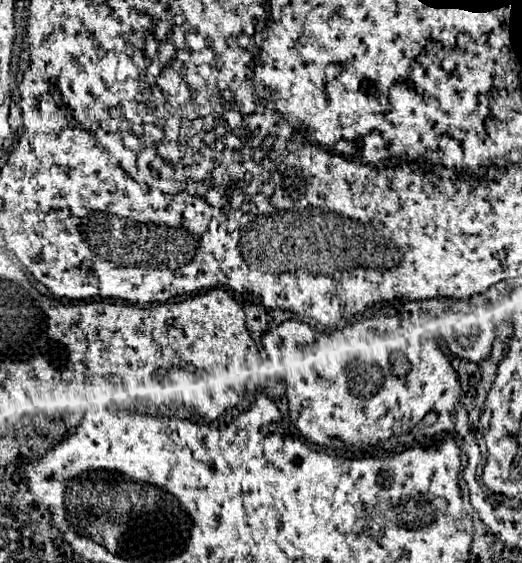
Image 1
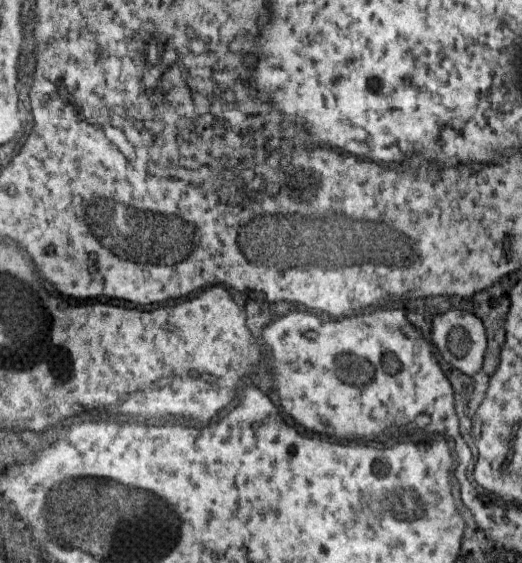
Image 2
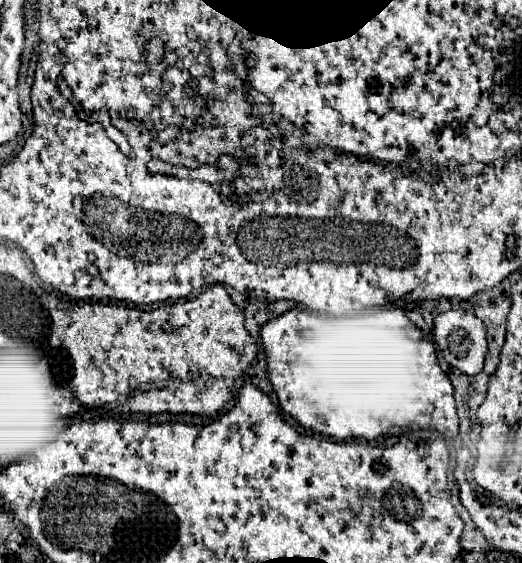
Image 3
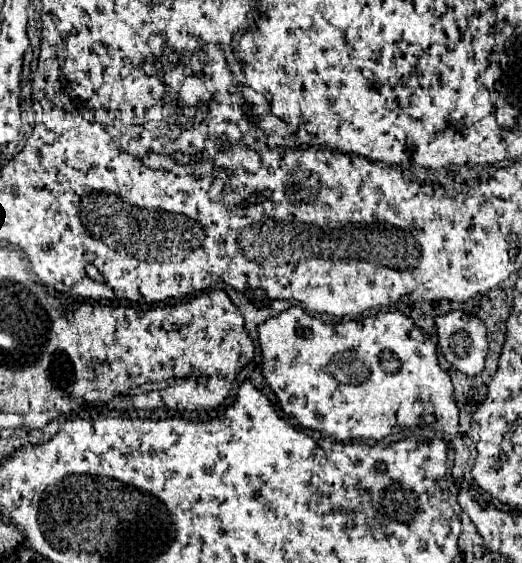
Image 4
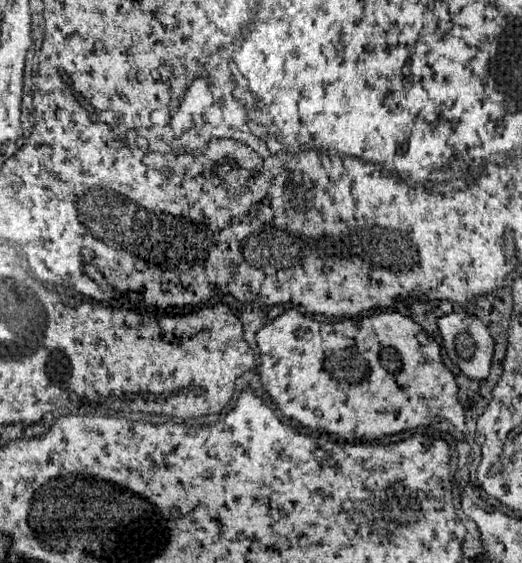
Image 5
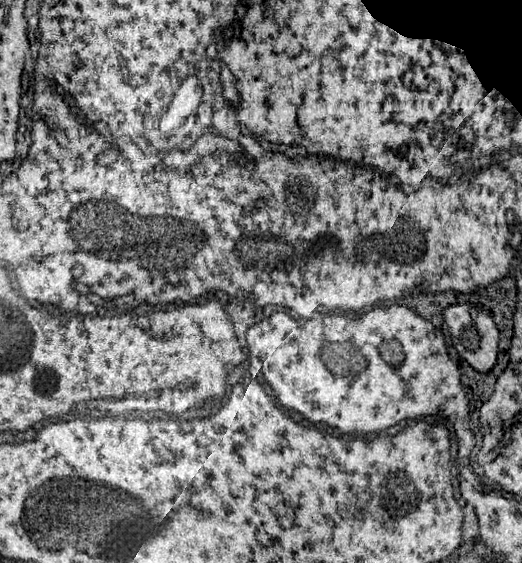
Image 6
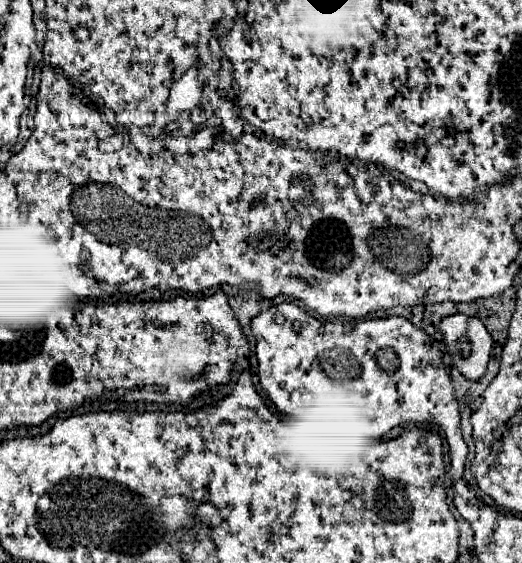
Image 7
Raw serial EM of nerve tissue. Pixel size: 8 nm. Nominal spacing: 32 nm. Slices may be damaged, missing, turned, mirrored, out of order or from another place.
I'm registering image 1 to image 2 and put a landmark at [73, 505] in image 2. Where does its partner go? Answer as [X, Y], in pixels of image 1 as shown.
[88, 496]

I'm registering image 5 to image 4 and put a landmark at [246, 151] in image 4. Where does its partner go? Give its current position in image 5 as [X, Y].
[249, 156]

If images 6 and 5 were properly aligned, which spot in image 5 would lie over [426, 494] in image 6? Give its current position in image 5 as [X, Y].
[425, 508]

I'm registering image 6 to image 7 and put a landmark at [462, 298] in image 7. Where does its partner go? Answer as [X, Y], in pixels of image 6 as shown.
[464, 287]

